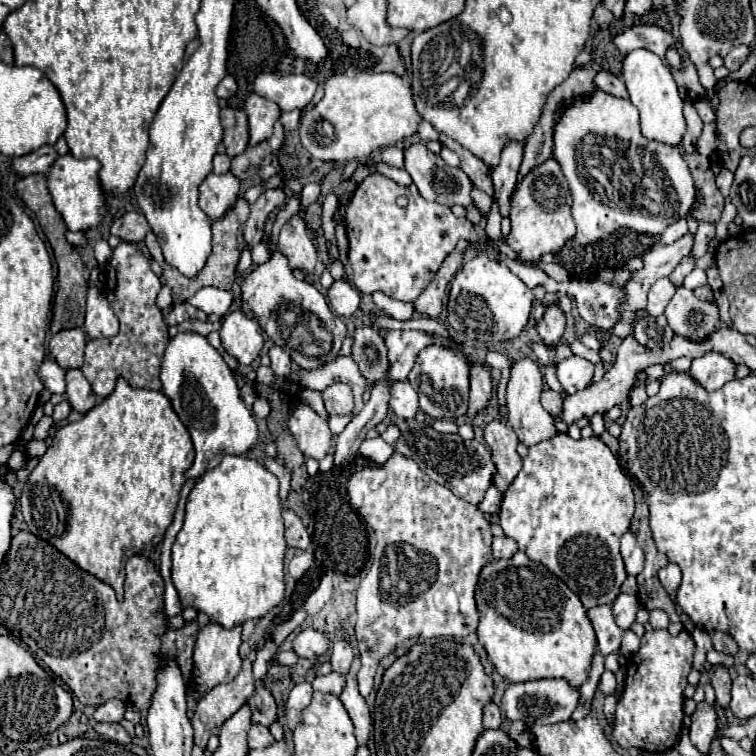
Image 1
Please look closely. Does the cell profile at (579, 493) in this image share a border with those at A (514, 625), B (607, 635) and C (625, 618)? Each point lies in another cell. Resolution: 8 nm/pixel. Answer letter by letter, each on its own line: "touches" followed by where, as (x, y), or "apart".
A: touches (555, 575)
B: touches (599, 605)
C: touches (616, 598)

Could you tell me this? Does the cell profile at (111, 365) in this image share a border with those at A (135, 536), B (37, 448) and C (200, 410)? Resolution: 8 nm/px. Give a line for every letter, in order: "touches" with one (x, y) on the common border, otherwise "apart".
A: touches (130, 385)
B: apart
C: touches (160, 365)

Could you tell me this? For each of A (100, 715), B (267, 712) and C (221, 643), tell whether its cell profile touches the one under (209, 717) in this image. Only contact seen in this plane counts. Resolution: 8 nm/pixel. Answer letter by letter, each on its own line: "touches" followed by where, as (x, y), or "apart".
A: apart
B: touches (252, 694)
C: touches (222, 682)

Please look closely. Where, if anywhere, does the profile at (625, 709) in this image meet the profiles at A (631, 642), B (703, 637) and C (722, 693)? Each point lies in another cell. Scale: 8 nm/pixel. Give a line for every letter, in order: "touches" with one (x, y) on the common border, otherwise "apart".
A: touches (638, 648)
B: touches (694, 648)
C: apart

